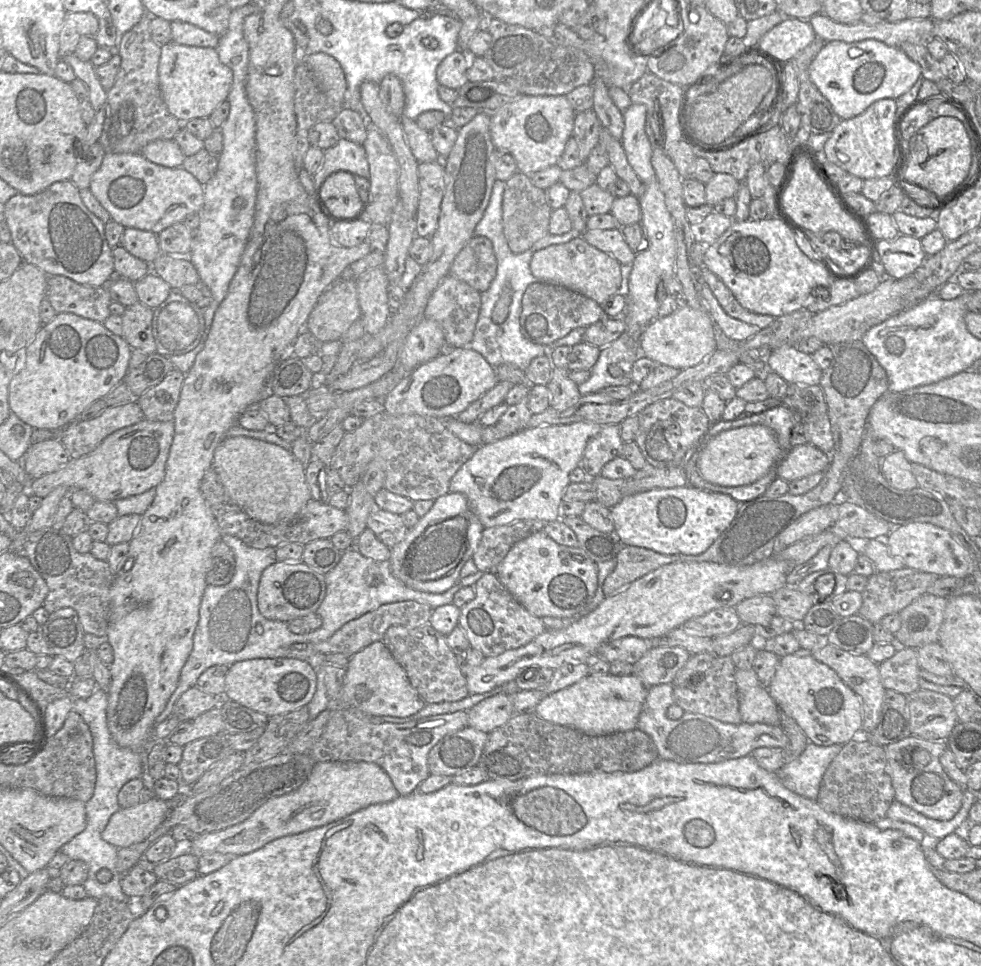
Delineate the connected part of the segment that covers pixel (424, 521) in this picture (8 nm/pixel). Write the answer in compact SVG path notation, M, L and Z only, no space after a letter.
M458 492L447 494L434 500L433 507L418 523L409 528L404 539L391 549L389 564L393 575L406 586L423 592L443 593L460 581L460 571L474 555L483 533L484 527L472 512L467 497Z

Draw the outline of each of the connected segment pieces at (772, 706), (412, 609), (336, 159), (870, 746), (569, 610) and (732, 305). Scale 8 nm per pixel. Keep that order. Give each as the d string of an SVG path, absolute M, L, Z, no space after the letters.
M736 668L735 681L742 721L780 726L780 709L770 696L768 688L760 683L755 670Z
M414 600L383 604L377 609L350 620L337 630L329 639L315 643L315 651L324 655L341 653L351 658L355 653L376 641L382 641L387 630L392 626L407 628L421 627L430 624L433 609Z
M340 138L334 146L324 150L323 163L313 175L315 189L319 190L325 179L337 171L369 179L370 170L364 147Z
M850 740L828 766L816 801L831 813L874 823L886 817L894 799L895 791L884 748L869 741Z
M543 530L516 542L498 565L496 576L530 614L574 620L586 614L598 585L597 564L579 547L560 545Z
M700 267L700 277L709 286L723 310L729 316L747 324L755 325L761 330L774 322L773 316L752 313L741 306L724 282L706 267Z

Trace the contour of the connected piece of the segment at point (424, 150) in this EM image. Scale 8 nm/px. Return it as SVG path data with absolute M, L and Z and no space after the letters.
M404 113L400 116L400 123L408 146L419 163L441 160L432 144L430 132L420 128L415 120L408 118Z

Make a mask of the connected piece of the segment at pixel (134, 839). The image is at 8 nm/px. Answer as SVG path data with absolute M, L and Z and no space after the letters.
M156 797L128 808L120 807L110 817L102 838L118 848L142 842L163 822L170 810L169 802Z

